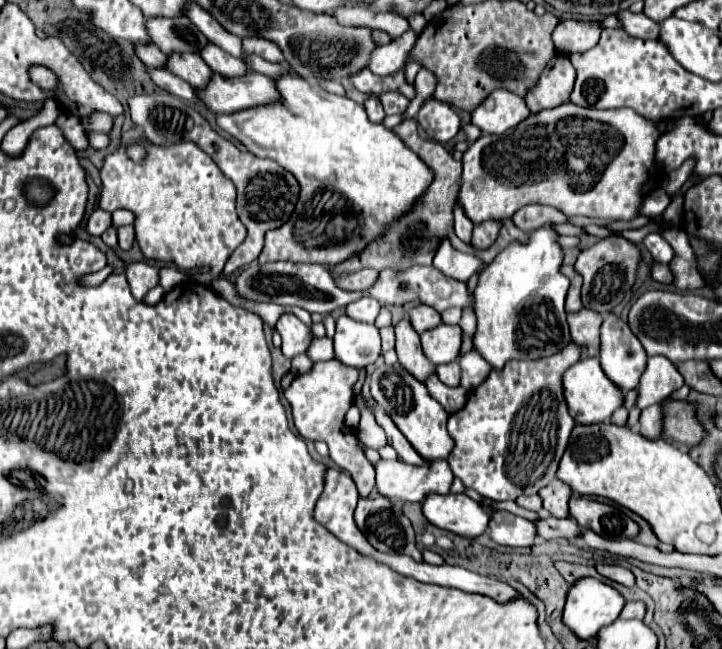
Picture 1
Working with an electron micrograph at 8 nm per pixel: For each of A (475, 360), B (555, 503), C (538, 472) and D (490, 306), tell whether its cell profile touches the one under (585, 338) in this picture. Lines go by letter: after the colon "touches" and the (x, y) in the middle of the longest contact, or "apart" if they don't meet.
A: apart
B: apart
C: touches (579, 344)
D: touches (568, 328)

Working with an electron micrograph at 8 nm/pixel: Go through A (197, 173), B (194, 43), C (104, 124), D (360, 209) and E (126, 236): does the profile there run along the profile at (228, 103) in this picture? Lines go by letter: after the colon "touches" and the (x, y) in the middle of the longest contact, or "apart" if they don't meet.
A: apart
B: apart
C: apart
D: touches (256, 105)
E: apart

